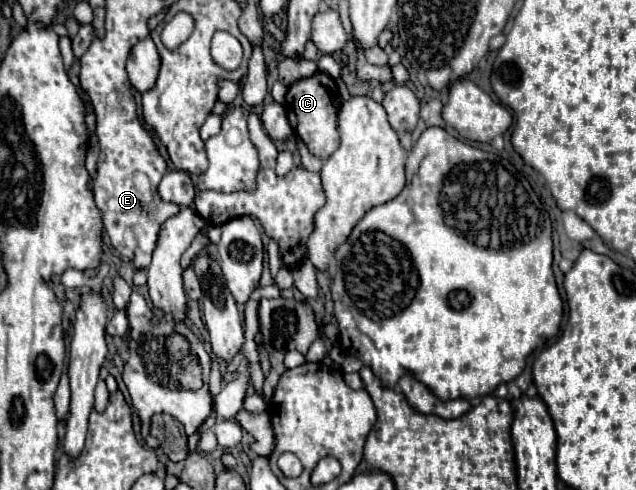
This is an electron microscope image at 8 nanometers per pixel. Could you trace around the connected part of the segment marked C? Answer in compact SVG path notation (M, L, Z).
M317 71L315 75L299 79L293 85L289 85L283 107L287 111L287 117L289 117L293 131L307 145L307 149L313 157L327 159L333 151L337 151L337 145L339 145L337 113L341 107L341 97L337 91L337 83L327 73Z

